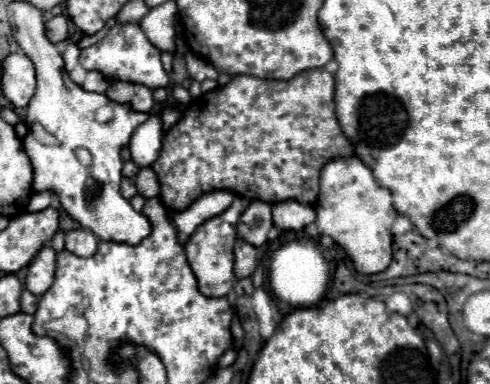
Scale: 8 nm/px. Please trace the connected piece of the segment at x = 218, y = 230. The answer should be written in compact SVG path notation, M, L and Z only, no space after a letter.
M236 197L234 203L226 211L222 211L220 215L204 221L188 237L188 241L184 243L186 259L190 263L192 273L196 275L198 289L200 289L202 295L208 295L208 297L226 297L232 291L232 287L236 283L236 277L234 277L234 255L232 255L232 249L234 249L234 243L236 243L236 223L238 223L240 215L244 213L244 209L248 205L250 205L250 199Z

